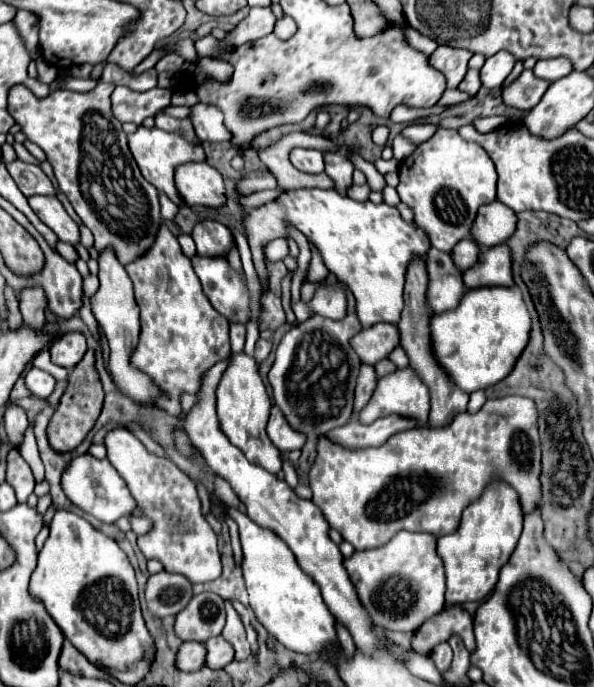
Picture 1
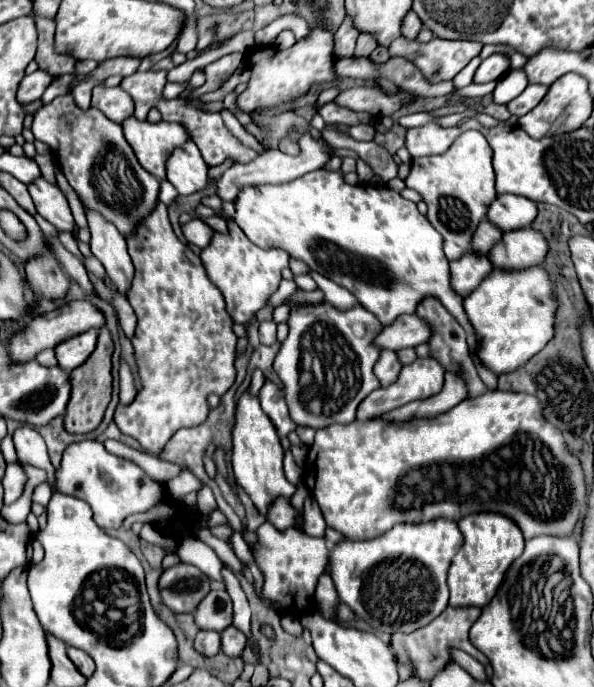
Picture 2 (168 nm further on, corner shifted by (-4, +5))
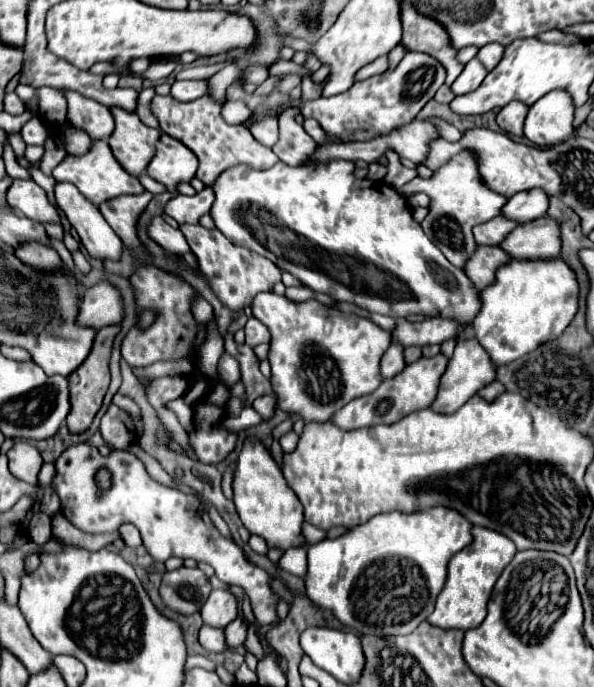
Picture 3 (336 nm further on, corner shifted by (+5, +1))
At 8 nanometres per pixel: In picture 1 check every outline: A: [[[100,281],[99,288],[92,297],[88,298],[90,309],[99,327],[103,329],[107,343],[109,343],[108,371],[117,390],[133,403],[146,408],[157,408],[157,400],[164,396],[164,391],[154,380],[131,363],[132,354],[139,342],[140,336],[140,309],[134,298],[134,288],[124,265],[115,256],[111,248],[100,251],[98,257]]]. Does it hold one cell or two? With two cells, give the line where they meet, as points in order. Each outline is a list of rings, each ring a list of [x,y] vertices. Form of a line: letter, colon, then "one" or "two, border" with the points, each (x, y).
A: one

